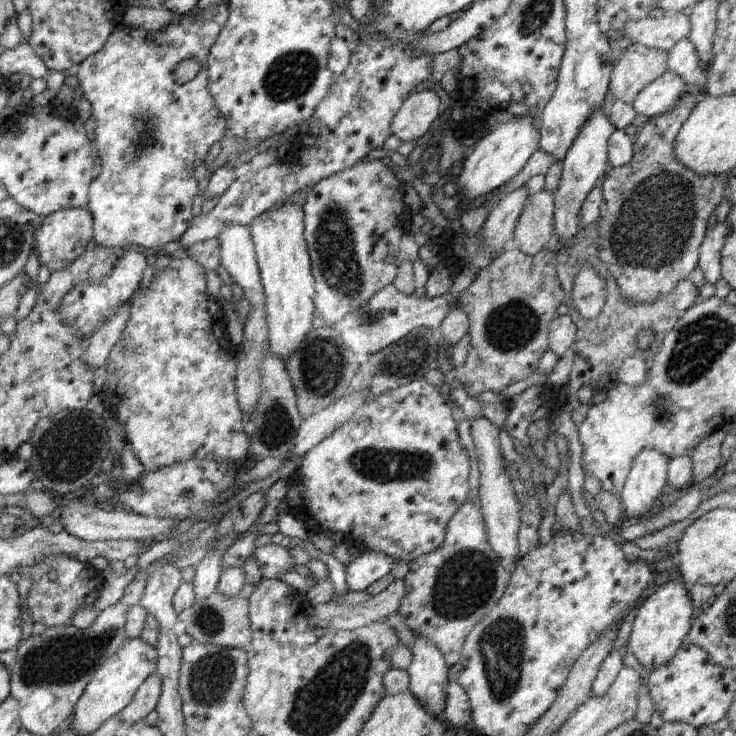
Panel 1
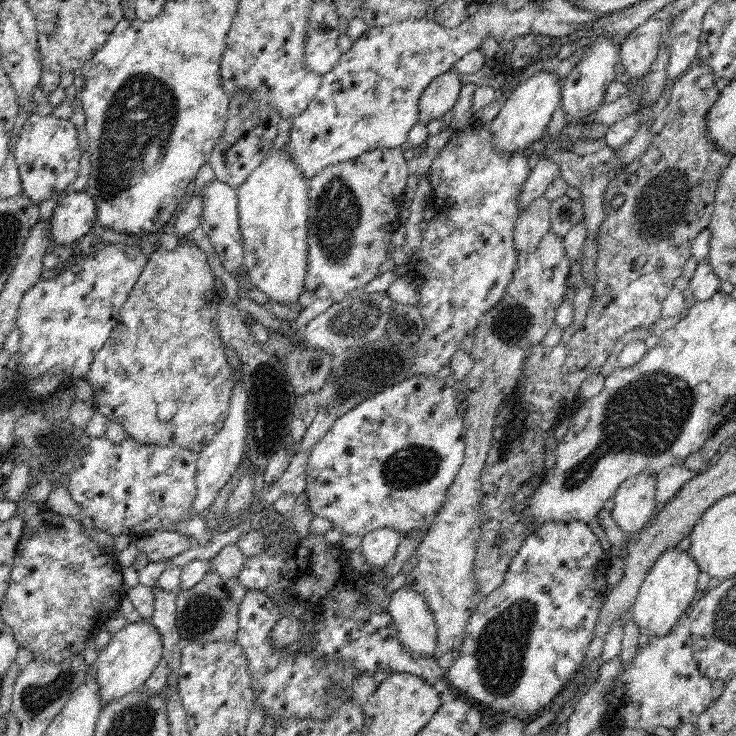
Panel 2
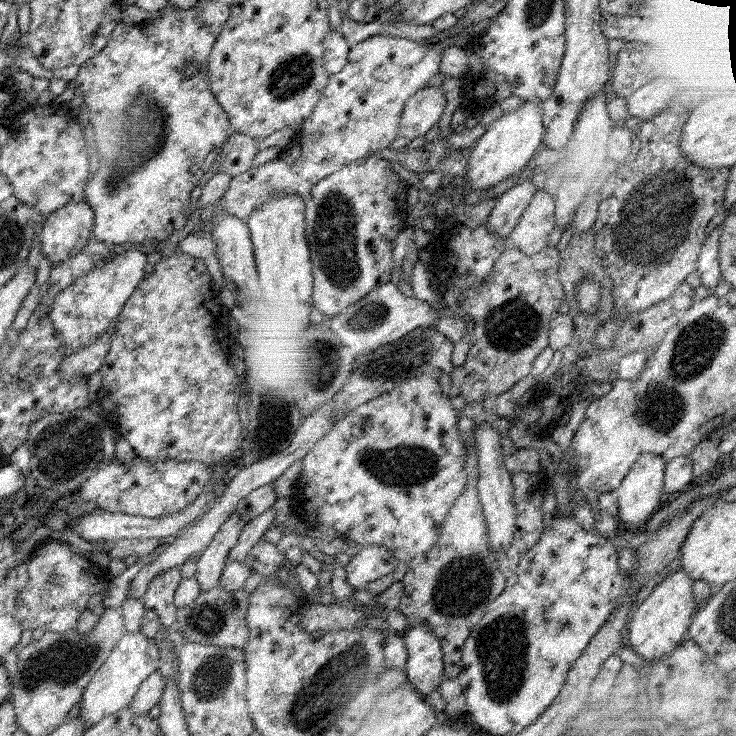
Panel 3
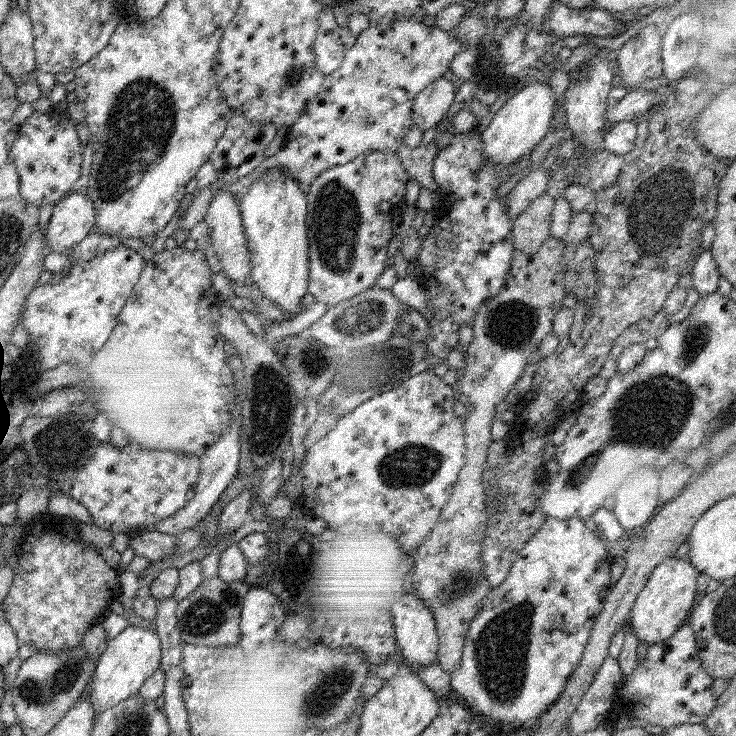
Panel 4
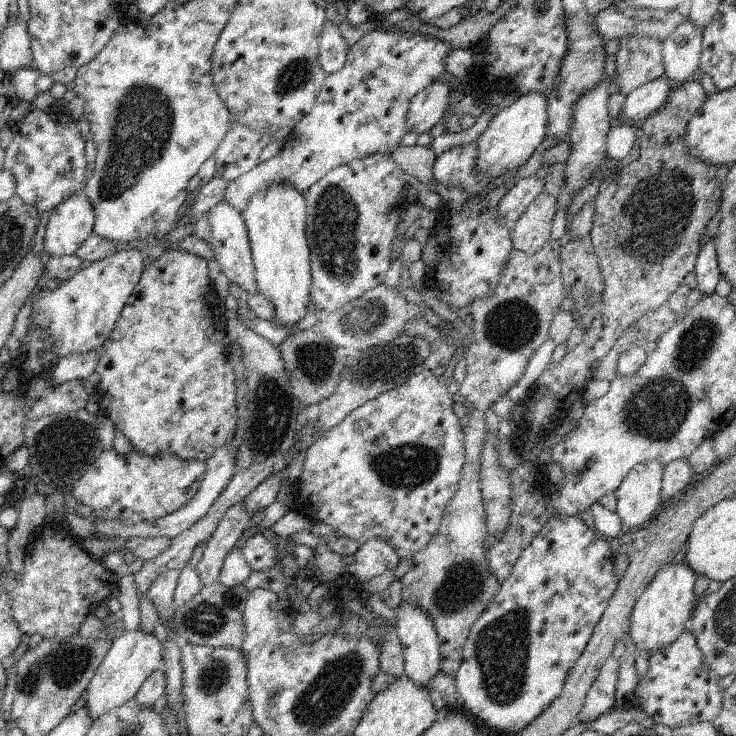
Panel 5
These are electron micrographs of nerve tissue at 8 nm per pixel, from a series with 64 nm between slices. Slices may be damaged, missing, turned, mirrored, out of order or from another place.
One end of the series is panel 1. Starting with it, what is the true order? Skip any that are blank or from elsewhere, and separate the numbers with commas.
1, 3, 5, 4, 2

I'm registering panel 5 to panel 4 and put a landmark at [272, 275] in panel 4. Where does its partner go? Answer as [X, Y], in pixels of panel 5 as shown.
[272, 275]

